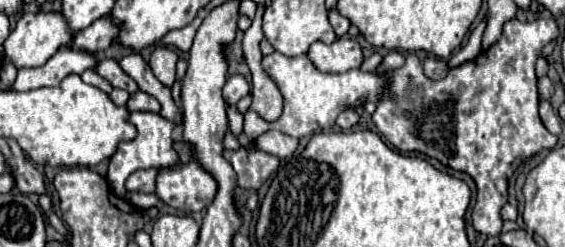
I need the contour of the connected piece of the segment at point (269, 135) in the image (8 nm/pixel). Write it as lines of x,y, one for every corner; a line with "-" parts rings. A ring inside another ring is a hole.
267,131
255,139
255,147
259,151
265,151
265,153
275,155
279,159
291,157
297,149
297,143
299,141
295,137
289,137
289,135
279,133
279,131

